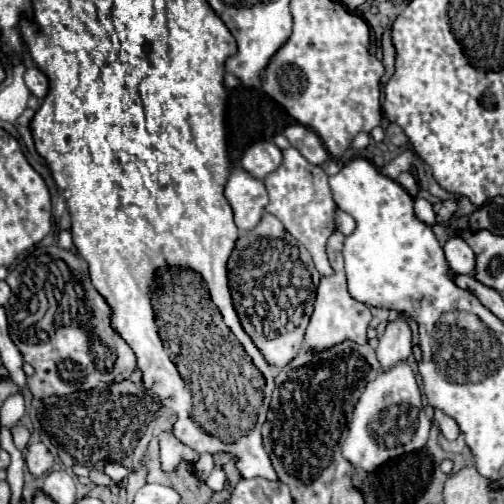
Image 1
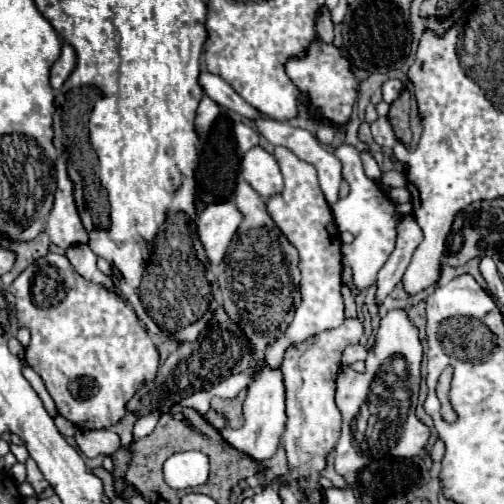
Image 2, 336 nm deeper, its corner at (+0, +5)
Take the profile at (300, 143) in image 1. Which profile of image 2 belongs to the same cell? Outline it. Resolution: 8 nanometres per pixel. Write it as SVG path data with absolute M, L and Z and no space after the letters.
M200 70L200 76L198 76L198 84L202 88L202 92L206 96L210 96L216 104L224 106L224 108L230 108L238 114L242 114L244 118L248 120L254 120L262 114L258 114L248 102L244 102L238 94L234 94L234 90L230 88L230 84L226 84L222 78L218 78L216 74L210 74L208 70Z

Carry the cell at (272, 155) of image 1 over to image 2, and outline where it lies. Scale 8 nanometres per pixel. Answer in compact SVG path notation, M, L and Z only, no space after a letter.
M260 146L248 150L242 158L242 178L264 198L282 192L282 174L276 158Z

